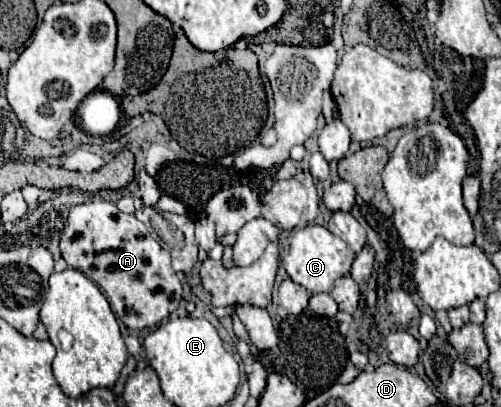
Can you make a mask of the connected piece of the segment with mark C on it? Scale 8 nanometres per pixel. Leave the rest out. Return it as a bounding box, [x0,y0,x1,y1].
[282,224,354,294]

